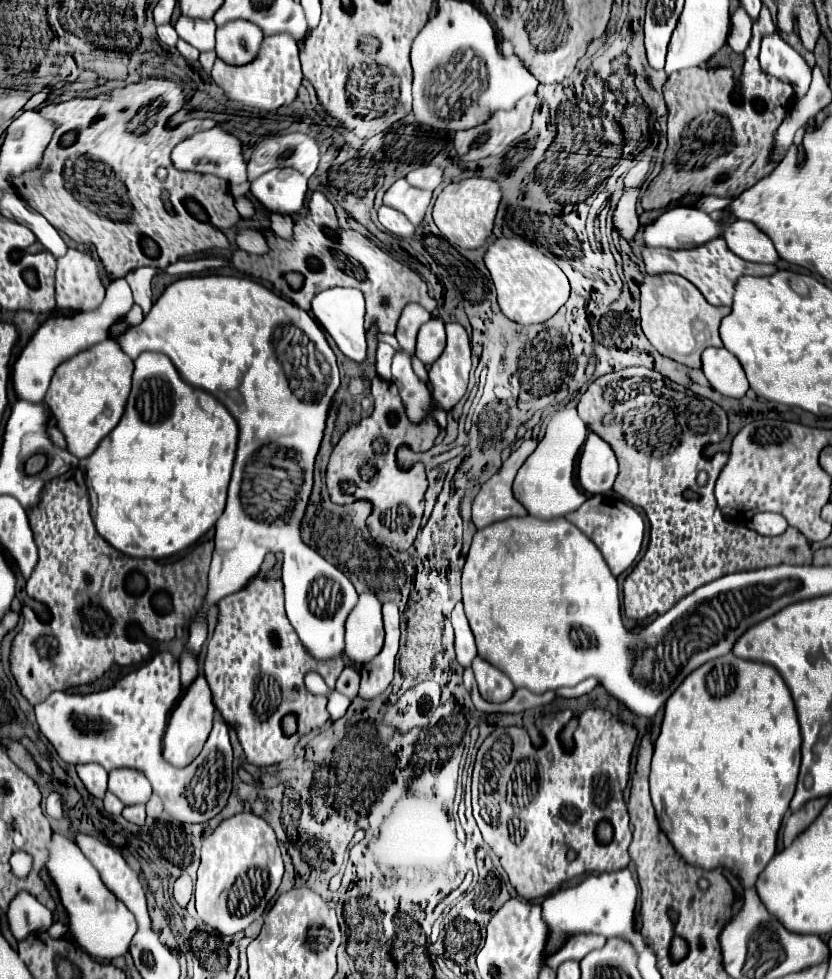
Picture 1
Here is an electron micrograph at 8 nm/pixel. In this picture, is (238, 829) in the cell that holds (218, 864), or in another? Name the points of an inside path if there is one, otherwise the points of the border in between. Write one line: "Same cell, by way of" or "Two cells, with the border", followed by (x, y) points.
Same cell, by way of (233, 849)

